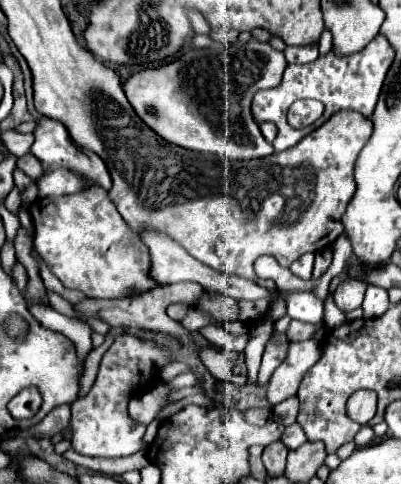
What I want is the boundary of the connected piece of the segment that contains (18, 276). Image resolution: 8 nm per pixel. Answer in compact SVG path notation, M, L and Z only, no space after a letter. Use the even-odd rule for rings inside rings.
M16 263L16 265L12 267L10 277L12 277L12 279L14 279L14 283L18 285L18 289L20 289L20 291L24 291L24 287L26 287L26 269L24 269L20 263Z

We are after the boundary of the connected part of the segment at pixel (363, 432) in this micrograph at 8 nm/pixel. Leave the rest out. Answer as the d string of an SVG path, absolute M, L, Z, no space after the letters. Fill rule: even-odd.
M362 425L354 441L356 441L356 445L358 445L358 447L366 447L366 445L370 445L370 443L374 441L374 437L376 437L376 435L374 435L372 427L368 427L368 425Z

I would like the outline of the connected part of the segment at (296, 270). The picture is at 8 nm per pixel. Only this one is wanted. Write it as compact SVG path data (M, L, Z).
M306 253L296 263L290 267L290 271L300 277L300 279L310 279L312 277L312 265L314 265L314 253Z

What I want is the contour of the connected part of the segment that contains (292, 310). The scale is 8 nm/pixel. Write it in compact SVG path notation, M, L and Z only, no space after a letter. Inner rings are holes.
M290 291L286 297L286 309L292 319L314 325L324 321L323 302L312 291Z

